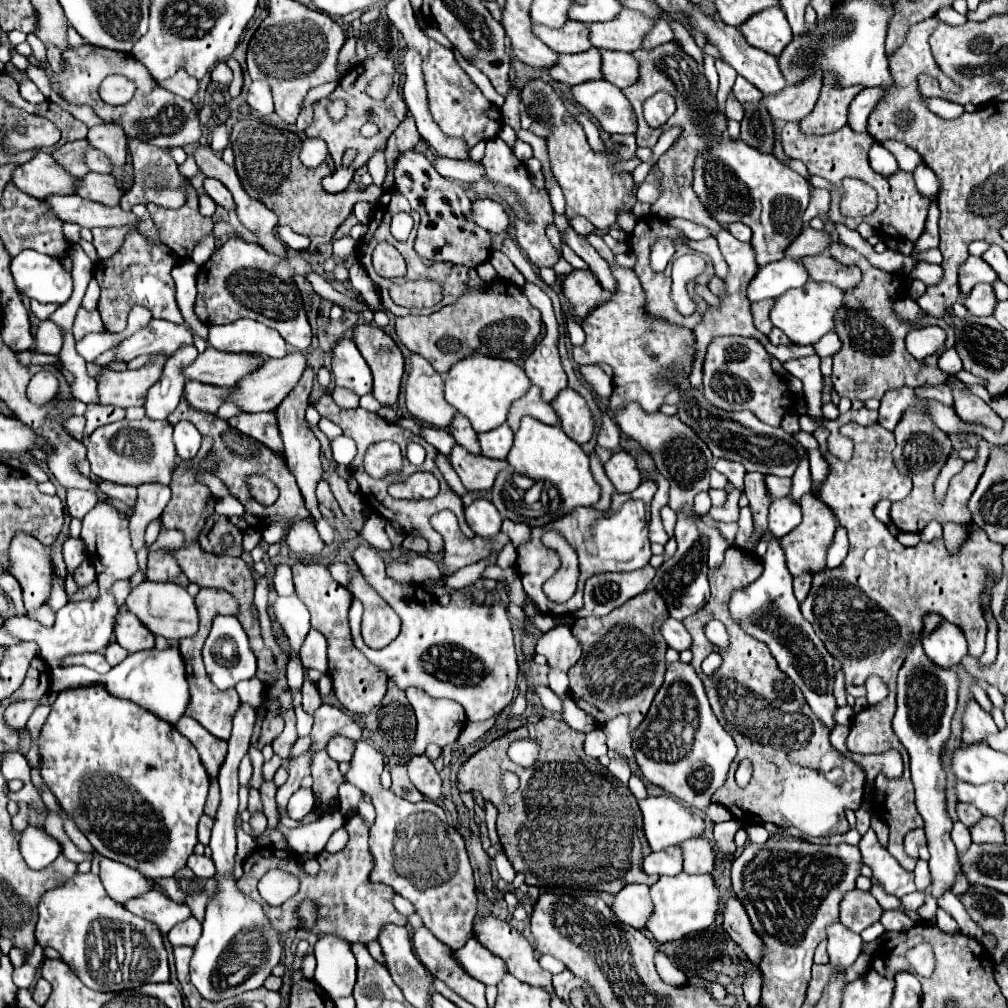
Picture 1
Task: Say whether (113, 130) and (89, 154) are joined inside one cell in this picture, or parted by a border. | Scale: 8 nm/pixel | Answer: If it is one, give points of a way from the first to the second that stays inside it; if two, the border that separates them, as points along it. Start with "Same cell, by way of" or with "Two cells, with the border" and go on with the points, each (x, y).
Two cells, with the border (89, 146), (99, 149), (105, 155), (105, 158), (109, 159), (109, 164), (111, 164), (111, 172), (109, 172), (109, 174)

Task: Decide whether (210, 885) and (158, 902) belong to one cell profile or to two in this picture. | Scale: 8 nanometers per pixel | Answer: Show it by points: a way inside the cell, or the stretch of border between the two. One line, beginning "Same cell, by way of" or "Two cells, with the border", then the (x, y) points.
Two cells, with the border (158, 886), (176, 903), (187, 905), (192, 912), (192, 916)

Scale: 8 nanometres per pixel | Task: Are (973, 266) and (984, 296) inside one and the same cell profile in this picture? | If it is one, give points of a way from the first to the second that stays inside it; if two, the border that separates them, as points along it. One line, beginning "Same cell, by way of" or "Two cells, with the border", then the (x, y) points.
Two cells, with the border (962, 297), (970, 293), (970, 291), (973, 289), (973, 286), (976, 286), (978, 283), (992, 284)

